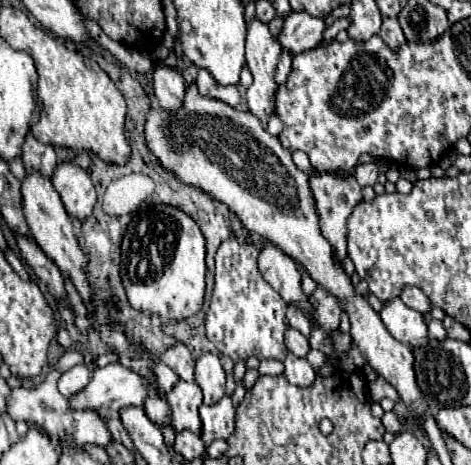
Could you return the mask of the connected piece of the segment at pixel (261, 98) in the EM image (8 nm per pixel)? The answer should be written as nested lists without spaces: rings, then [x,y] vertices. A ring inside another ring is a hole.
[[[253,19],[247,27],[247,43],[245,43],[245,59],[247,59],[247,67],[253,75],[253,83],[245,93],[245,101],[247,101],[249,113],[253,113],[263,125],[267,125],[267,121],[275,113],[275,95],[279,89],[279,85],[275,83],[275,71],[277,71],[279,55],[281,55],[281,49],[277,49],[277,41],[273,41],[273,35],[269,33],[267,25]]]

